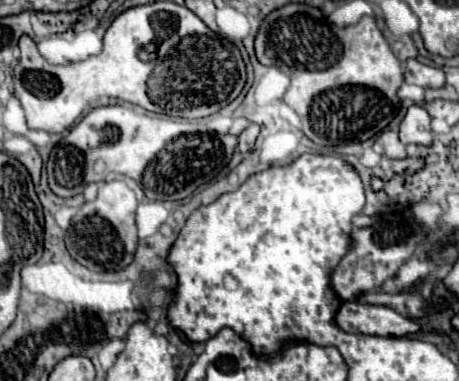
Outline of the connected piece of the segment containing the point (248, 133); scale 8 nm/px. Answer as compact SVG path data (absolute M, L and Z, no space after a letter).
M250 124L248 128L244 128L244 130L240 132L240 136L238 136L238 150L240 150L240 152L252 150L258 132L260 132L260 126L258 126L258 124Z

